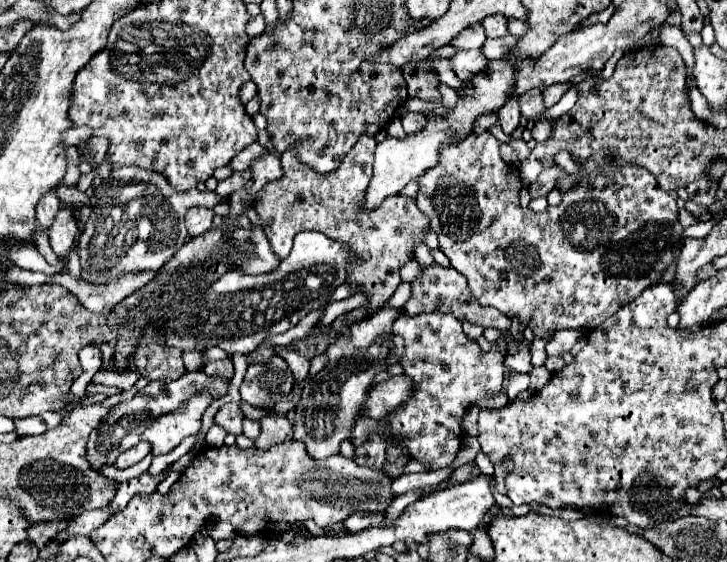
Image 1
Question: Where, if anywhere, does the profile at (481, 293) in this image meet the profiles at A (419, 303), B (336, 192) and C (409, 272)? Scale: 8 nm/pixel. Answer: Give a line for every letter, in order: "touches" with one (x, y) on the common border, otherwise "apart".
A: touches (475, 296)
B: touches (423, 212)
C: apart

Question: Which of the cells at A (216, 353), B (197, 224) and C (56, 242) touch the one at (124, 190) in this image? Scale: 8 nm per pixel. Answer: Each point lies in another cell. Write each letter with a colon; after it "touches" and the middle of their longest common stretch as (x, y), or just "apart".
A: apart
B: touches (187, 212)
C: touches (76, 239)

